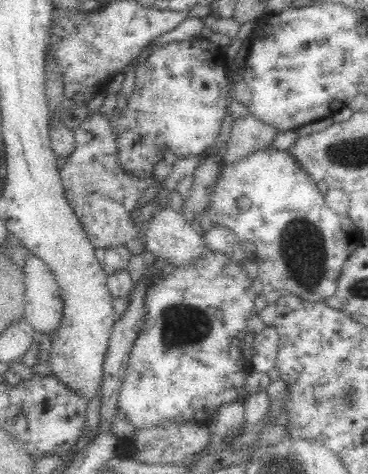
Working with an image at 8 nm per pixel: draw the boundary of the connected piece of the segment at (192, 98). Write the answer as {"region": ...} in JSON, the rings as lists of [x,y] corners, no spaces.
{"region":[[[205,37],[170,41],[158,46],[144,63],[135,69],[135,89],[127,102],[125,115],[113,117],[119,144],[119,164],[138,178],[150,180],[154,163],[162,158],[161,147],[167,145],[177,157],[203,154],[216,142],[227,113],[227,59],[224,49]]]}

